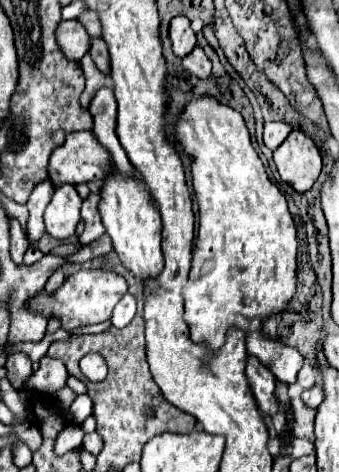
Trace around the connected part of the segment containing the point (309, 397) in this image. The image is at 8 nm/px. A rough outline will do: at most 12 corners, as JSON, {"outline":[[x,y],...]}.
{"outline":[[313,386],[303,392],[303,402],[317,408],[323,402],[323,388]]}

